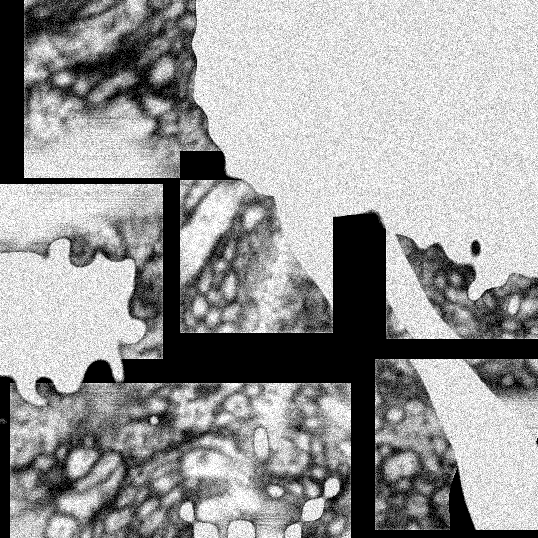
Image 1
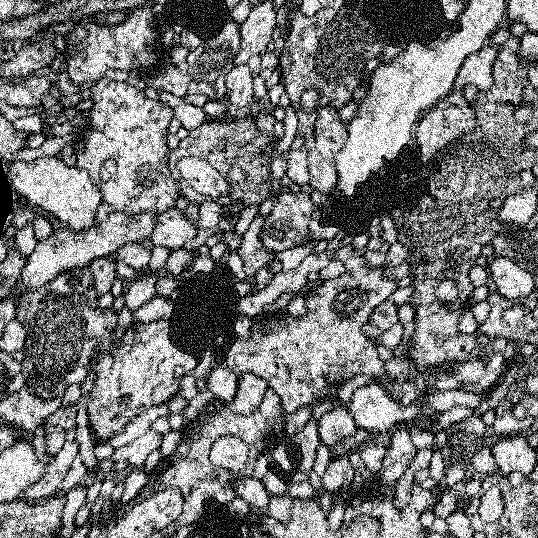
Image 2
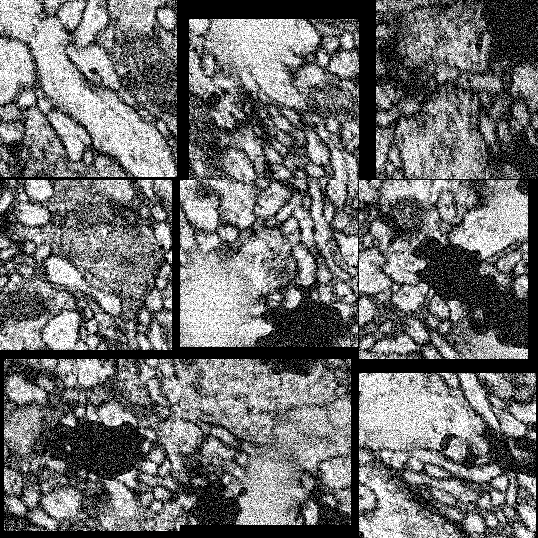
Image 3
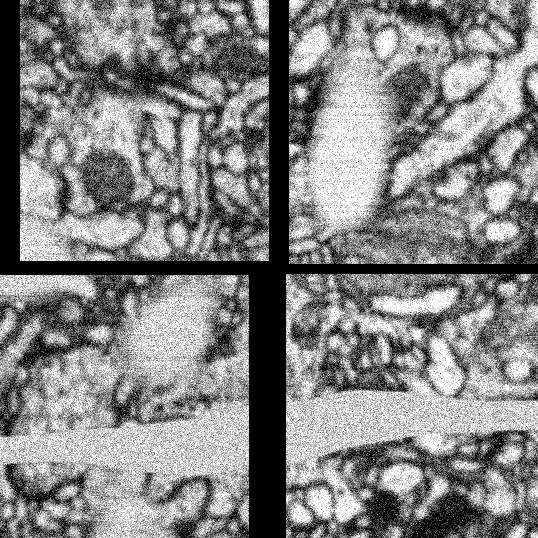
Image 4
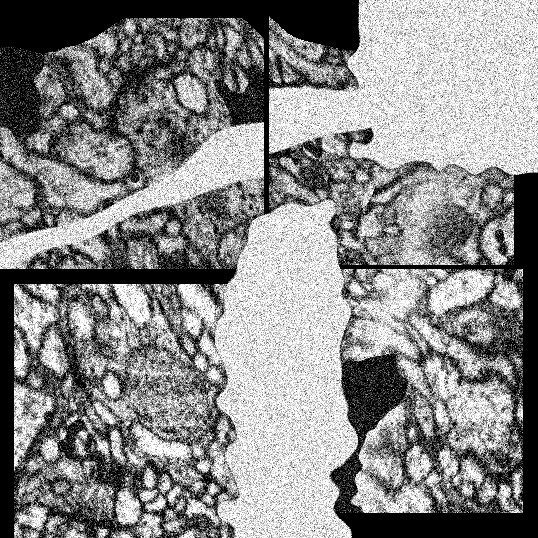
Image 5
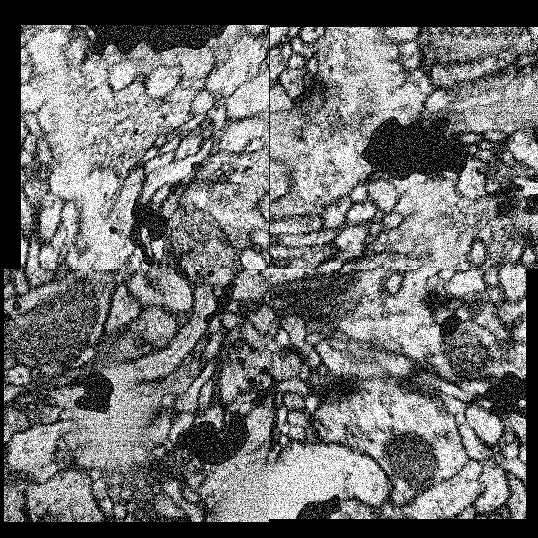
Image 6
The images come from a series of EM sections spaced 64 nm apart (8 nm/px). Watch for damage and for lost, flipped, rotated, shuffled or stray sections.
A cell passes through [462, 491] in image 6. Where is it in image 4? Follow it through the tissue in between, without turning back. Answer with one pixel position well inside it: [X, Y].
[107, 230]

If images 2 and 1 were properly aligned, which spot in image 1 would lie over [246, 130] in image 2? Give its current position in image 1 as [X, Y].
[186, 130]

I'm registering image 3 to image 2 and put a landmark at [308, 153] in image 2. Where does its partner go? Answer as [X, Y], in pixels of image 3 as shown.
[249, 189]

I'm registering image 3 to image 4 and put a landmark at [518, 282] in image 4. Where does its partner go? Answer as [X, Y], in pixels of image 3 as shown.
[3, 251]

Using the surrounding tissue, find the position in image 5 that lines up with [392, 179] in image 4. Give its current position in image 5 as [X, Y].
[179, 303]

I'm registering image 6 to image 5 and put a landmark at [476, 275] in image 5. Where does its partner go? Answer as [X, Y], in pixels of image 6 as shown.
[137, 278]

